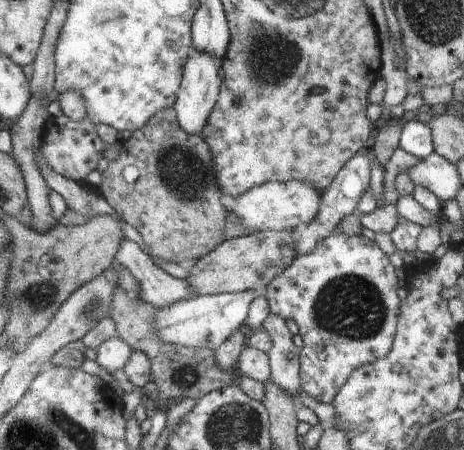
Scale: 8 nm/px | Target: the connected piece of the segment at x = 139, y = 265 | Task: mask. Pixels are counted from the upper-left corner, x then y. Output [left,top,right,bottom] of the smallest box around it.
[115,238,196,309]

